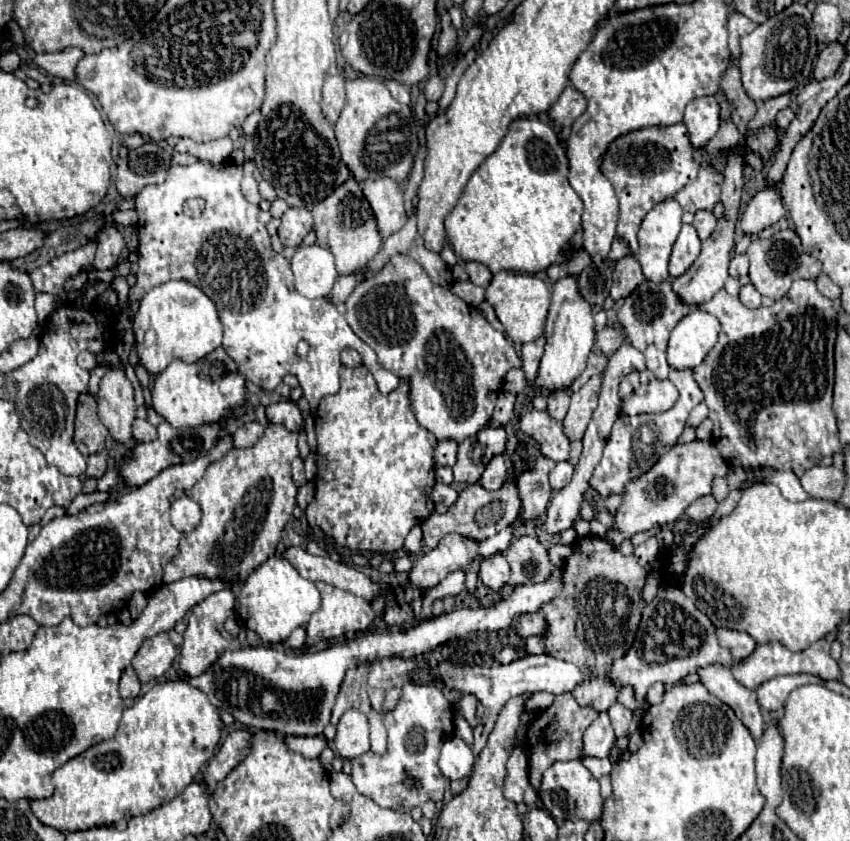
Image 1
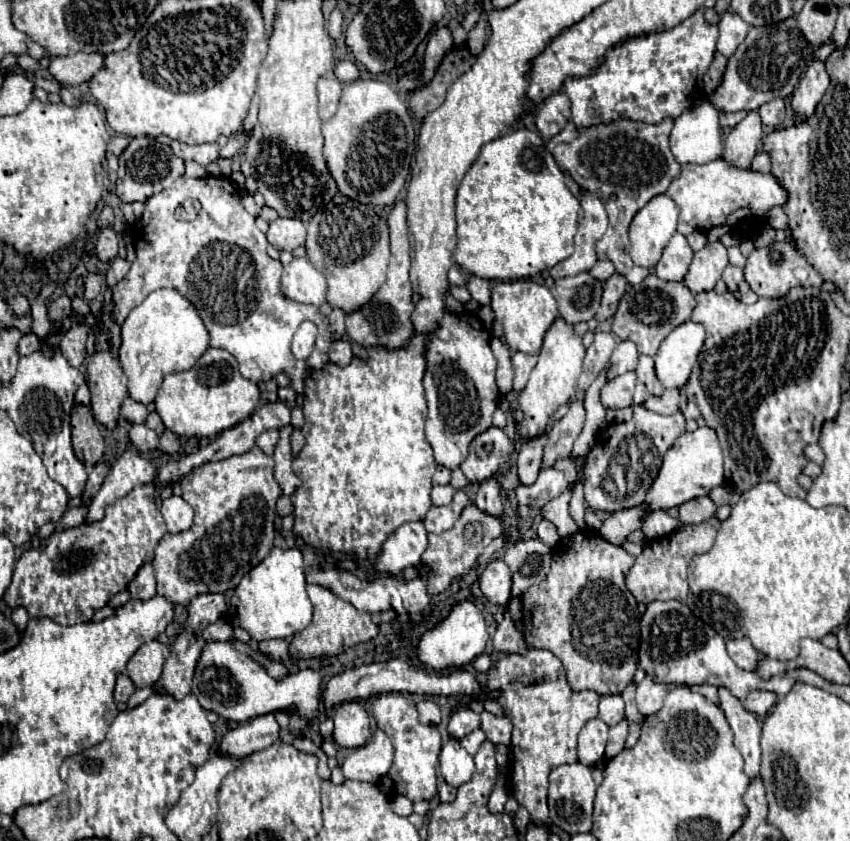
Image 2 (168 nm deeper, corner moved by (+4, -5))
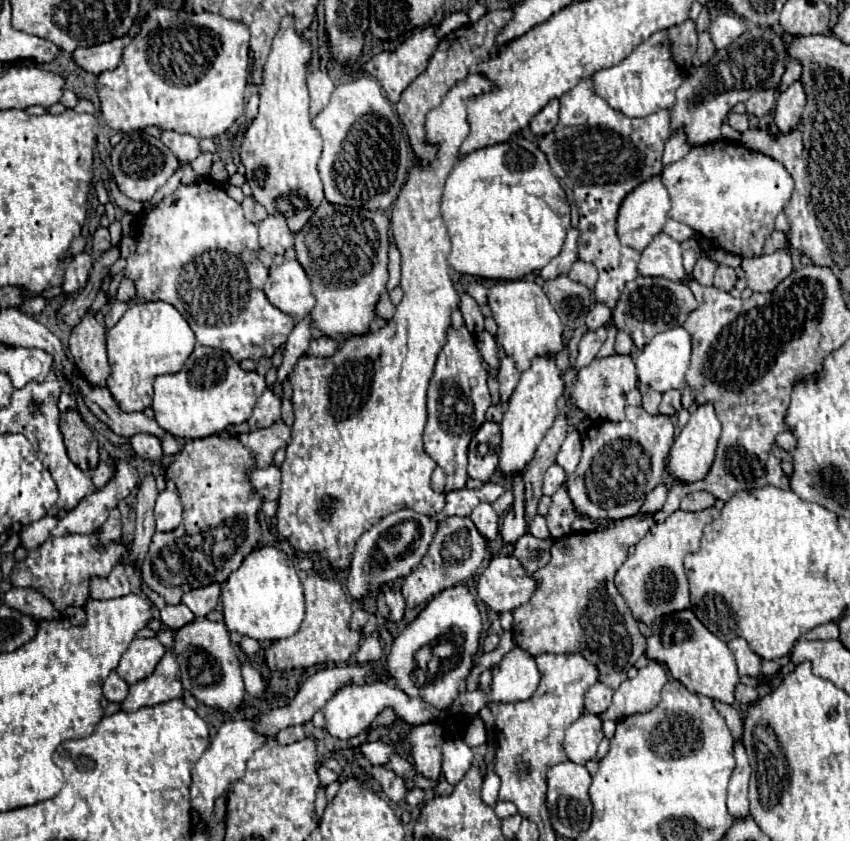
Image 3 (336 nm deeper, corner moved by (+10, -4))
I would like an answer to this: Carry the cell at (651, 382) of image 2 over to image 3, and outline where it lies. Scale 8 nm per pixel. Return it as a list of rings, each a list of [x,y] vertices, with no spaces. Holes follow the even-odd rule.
[[[638,384],[638,388],[640,388],[640,392],[642,392],[642,408],[648,412],[648,414],[660,414],[658,412],[658,406],[660,406],[660,400],[662,400],[662,394],[660,392],[656,392],[656,390],[652,390],[650,386],[646,386],[646,384]]]

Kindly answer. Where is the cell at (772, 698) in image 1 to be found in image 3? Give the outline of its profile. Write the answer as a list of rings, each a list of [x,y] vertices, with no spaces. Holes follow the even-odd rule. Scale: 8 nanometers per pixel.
[[[738,684],[736,686],[736,702],[738,704],[748,706],[748,704],[752,704],[756,700],[758,700],[758,692],[756,692],[754,686],[746,686],[746,684]]]

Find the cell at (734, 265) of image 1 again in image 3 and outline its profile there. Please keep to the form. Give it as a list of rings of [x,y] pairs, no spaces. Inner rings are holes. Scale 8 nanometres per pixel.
[[[718,266],[716,270],[716,278],[714,278],[714,286],[718,290],[724,290],[724,292],[730,292],[736,284],[736,272],[728,266]]]

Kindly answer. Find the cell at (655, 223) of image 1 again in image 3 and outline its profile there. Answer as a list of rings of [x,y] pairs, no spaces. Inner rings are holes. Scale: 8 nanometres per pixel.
[[[654,176],[654,180],[646,180],[646,184],[638,184],[638,188],[634,188],[634,192],[630,192],[626,200],[622,200],[622,208],[618,210],[618,224],[616,224],[618,238],[626,246],[644,250],[650,244],[650,240],[662,232],[662,226],[668,220],[668,210],[670,210],[670,196],[664,184],[660,182],[660,176]]]

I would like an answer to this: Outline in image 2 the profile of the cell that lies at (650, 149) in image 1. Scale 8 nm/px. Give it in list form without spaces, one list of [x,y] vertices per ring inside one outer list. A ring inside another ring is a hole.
[[[618,119],[610,125],[598,125],[578,131],[572,123],[568,123],[546,145],[560,169],[570,173],[582,189],[594,193],[606,205],[610,227],[606,235],[596,243],[596,253],[598,259],[610,259],[616,265],[616,271],[624,275],[630,285],[638,285],[650,271],[634,265],[630,257],[628,227],[634,215],[652,197],[666,193],[668,185],[680,175],[680,163],[670,151],[672,125],[672,119],[664,119],[658,125]]]

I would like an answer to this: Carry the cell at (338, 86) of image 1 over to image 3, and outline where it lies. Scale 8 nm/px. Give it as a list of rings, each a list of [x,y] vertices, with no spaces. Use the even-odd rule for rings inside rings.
[[[316,70],[316,72],[308,74],[306,84],[308,84],[308,92],[310,92],[310,116],[314,118],[330,102],[334,82],[330,80],[330,76],[326,72]]]

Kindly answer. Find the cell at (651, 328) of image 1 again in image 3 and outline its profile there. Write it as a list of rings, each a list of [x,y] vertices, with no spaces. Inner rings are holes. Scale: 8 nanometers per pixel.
[[[638,276],[630,284],[626,284],[612,316],[616,320],[618,330],[628,332],[638,350],[642,350],[658,332],[682,326],[690,316],[690,312],[694,312],[694,308],[698,308],[698,302],[684,282]]]

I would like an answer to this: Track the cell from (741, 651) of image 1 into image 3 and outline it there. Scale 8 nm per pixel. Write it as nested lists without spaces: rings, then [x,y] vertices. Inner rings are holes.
[[[734,638],[728,646],[736,658],[740,676],[758,676],[760,674],[762,658],[750,650],[750,646],[744,638]]]

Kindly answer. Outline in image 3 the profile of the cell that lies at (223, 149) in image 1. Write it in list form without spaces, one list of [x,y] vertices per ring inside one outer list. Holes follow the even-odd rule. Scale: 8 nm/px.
[[[166,130],[166,132],[160,134],[160,140],[162,140],[162,144],[166,144],[166,148],[170,148],[170,150],[174,152],[174,156],[176,156],[182,164],[192,162],[192,160],[200,154],[198,138],[194,138],[194,136],[190,136],[190,134],[178,134],[178,132]]]

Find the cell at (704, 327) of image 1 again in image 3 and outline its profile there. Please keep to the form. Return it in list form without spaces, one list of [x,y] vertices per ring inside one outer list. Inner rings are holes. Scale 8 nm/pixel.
[[[672,328],[660,332],[646,344],[646,348],[636,356],[636,376],[642,384],[648,384],[656,392],[668,392],[672,388],[684,386],[684,376],[690,364],[690,334],[684,328]]]

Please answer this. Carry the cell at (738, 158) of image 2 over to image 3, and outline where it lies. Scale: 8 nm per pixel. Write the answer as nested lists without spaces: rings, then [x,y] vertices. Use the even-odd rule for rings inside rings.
[[[730,112],[730,116],[728,116],[728,124],[730,124],[734,130],[744,132],[744,130],[748,130],[748,116],[746,116],[746,114]]]

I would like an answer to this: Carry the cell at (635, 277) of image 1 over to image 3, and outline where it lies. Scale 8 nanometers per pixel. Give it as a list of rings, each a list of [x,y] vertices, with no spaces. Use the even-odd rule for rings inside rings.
[[[596,304],[596,306],[588,312],[588,316],[586,316],[586,328],[588,328],[588,330],[598,330],[600,326],[608,324],[610,316],[612,316],[610,308],[606,308],[604,304]]]

